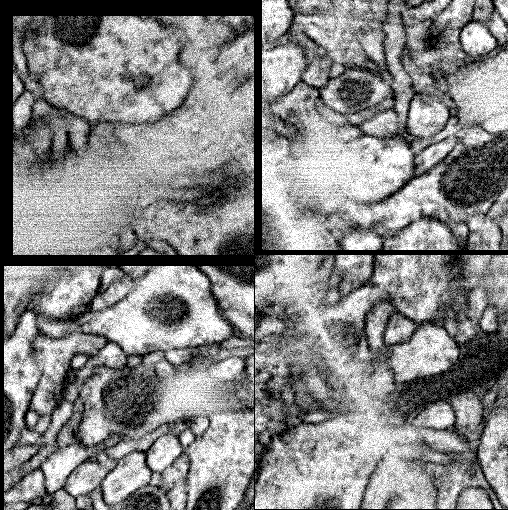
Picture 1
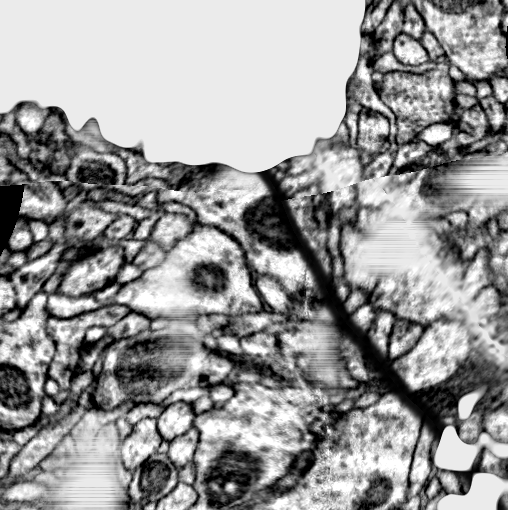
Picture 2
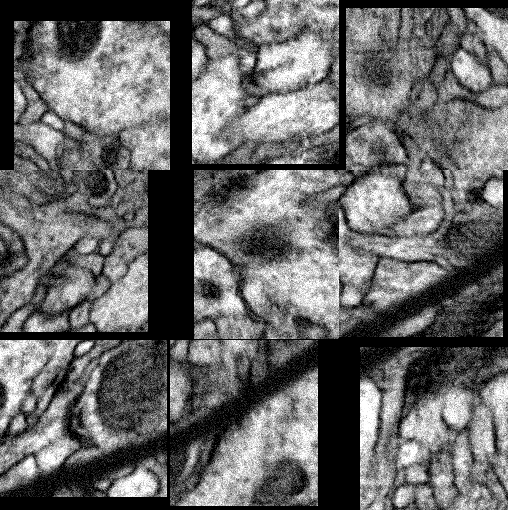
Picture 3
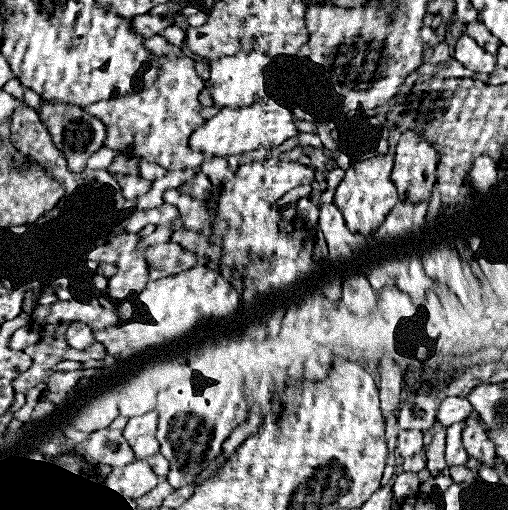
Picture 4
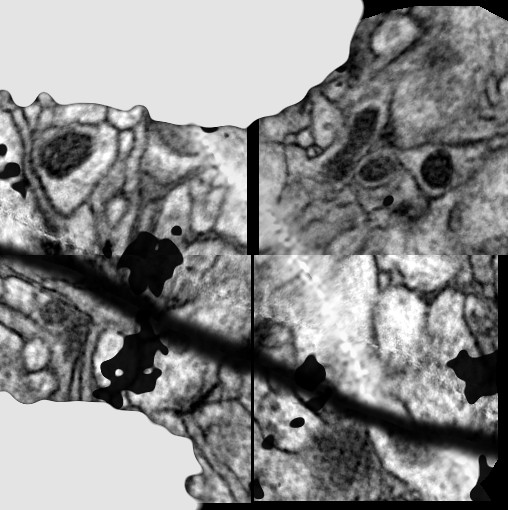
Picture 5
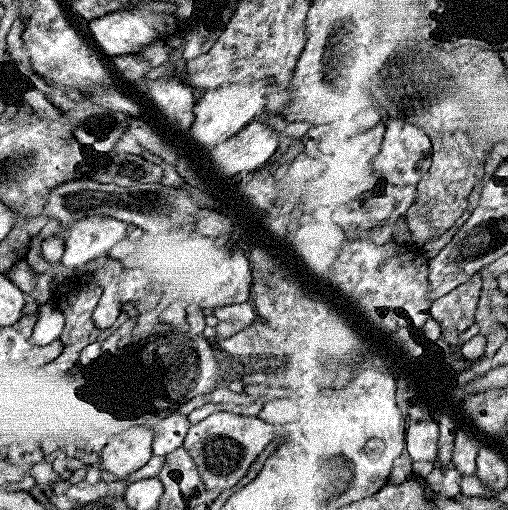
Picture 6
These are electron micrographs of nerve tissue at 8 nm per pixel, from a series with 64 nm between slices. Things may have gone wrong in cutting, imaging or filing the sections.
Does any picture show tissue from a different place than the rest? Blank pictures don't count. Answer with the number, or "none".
none

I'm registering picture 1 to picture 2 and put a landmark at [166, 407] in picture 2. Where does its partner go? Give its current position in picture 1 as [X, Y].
[154, 441]

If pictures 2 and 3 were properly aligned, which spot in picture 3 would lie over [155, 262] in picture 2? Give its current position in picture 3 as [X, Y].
[117, 277]

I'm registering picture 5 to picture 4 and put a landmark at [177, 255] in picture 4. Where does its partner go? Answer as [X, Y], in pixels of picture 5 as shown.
[295, 201]

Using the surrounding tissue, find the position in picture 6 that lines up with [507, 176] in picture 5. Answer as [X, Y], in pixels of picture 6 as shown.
[68, 67]

